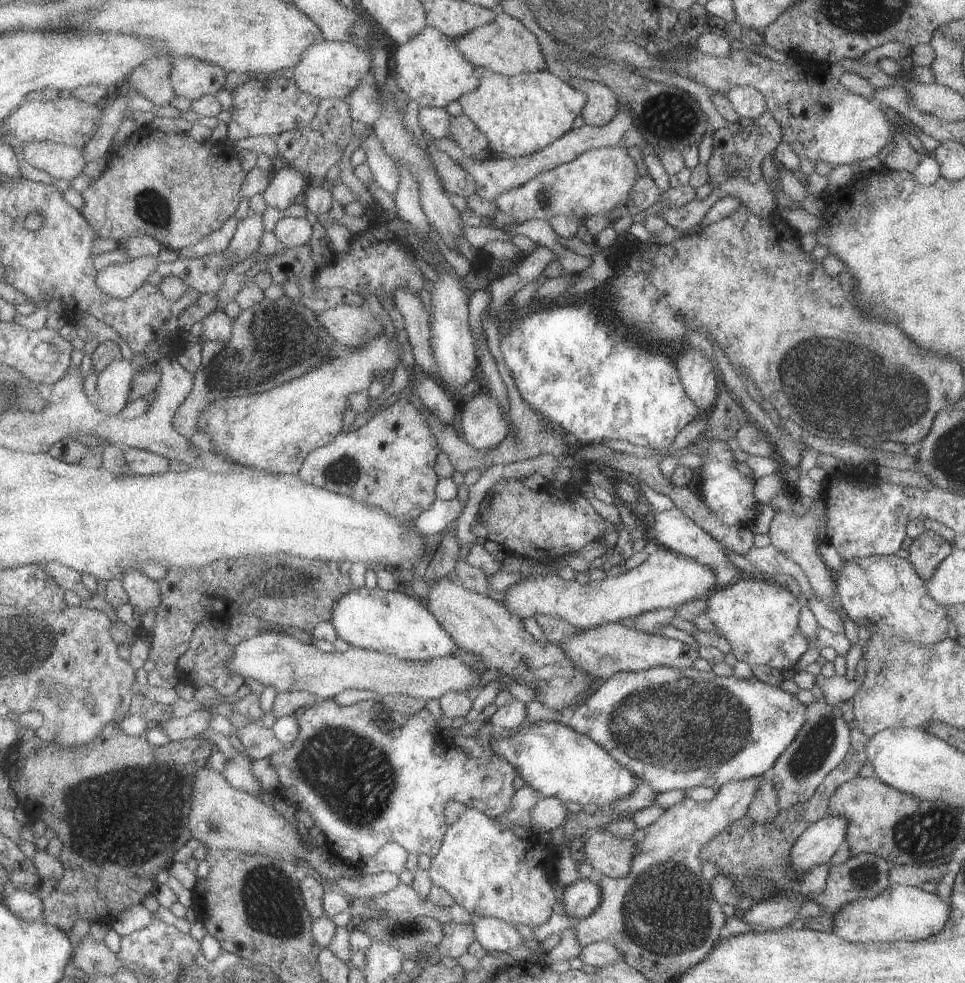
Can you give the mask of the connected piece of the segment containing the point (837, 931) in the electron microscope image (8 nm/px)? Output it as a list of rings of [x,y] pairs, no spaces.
[[[892,884],[871,899],[849,901],[829,914],[830,932],[848,943],[912,943],[937,934],[944,927],[949,911],[948,900],[939,900],[934,893],[925,892],[920,887]]]

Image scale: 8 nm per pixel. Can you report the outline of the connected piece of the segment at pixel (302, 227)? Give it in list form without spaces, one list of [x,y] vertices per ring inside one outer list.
[[[289,213],[275,224],[273,232],[281,240],[283,247],[297,250],[312,239],[314,228],[309,220]]]

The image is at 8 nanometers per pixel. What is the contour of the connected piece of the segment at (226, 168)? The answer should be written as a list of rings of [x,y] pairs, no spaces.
[[[153,124],[137,128],[119,150],[108,157],[102,175],[81,193],[84,205],[80,211],[100,238],[117,241],[149,235],[164,247],[177,250],[197,244],[215,230],[221,230],[243,202],[242,188],[248,172],[243,170],[234,151],[227,152],[227,147],[221,135],[200,143],[188,134],[163,134]]]

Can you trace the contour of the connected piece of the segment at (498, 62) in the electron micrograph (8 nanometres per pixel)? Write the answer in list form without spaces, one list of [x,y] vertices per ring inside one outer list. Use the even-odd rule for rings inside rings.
[[[498,9],[497,14],[495,22],[476,28],[468,35],[452,38],[461,52],[464,52],[475,66],[485,67],[510,77],[545,71],[547,68],[545,53],[537,35],[521,20],[506,13],[503,9]]]

